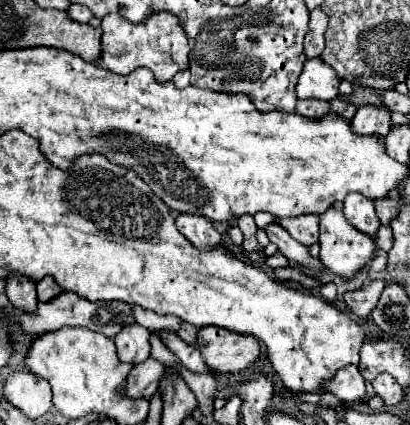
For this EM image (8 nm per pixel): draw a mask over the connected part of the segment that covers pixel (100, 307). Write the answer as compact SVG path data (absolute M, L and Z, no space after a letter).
M61 292L49 302L39 302L35 314L21 314L17 316L17 324L21 332L25 334L43 334L51 330L59 330L63 326L85 326L93 332L101 332L107 338L115 338L115 334L121 330L121 326L135 322L131 314L131 306L125 302L87 302L85 298L79 298L79 294L67 294Z

